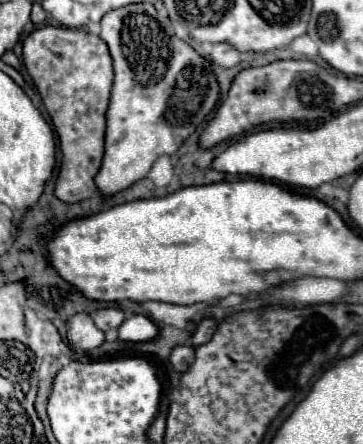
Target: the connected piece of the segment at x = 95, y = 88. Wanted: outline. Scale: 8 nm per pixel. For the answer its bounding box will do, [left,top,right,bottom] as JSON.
[24,27,114,203]

